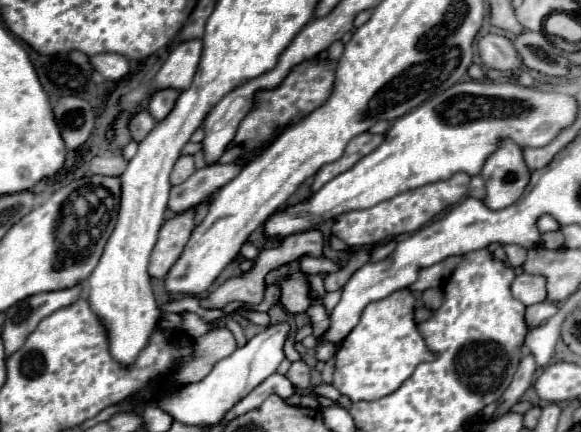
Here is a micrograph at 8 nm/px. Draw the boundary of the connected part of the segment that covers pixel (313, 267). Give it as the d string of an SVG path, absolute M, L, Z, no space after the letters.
M301 258L299 270L305 274L331 274L337 270L337 266L329 258Z

